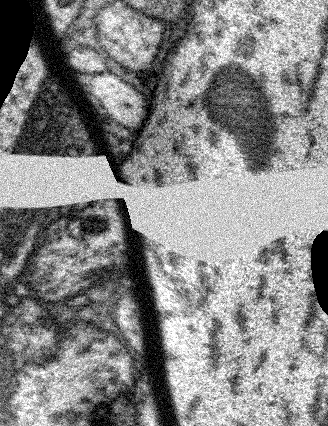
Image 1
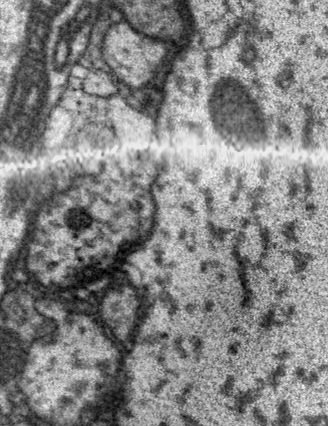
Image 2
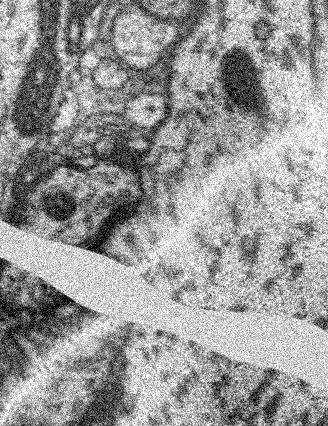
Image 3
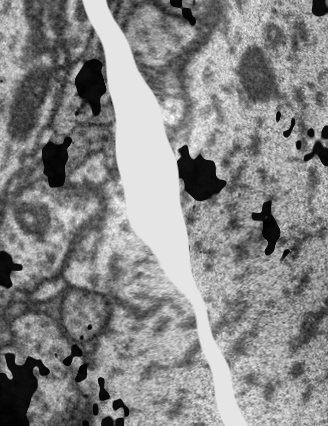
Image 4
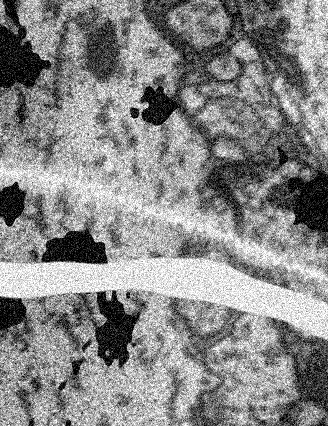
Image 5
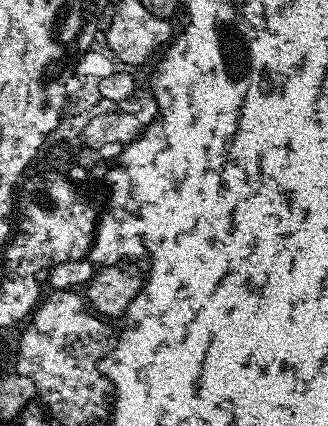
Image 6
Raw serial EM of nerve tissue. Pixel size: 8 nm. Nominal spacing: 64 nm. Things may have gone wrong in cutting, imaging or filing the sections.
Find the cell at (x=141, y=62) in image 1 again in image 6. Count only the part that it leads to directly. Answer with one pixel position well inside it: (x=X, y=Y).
(x=134, y=34)

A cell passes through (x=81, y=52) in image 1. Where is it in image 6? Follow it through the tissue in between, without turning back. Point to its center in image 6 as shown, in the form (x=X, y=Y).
(x=118, y=87)

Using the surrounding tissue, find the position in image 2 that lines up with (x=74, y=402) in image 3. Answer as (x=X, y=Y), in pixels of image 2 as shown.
(x=83, y=398)

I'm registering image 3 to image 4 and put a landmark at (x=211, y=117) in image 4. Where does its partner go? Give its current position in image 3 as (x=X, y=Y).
(x=189, y=106)

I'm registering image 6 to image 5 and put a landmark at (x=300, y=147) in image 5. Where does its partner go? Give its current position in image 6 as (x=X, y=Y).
(x=37, y=162)

